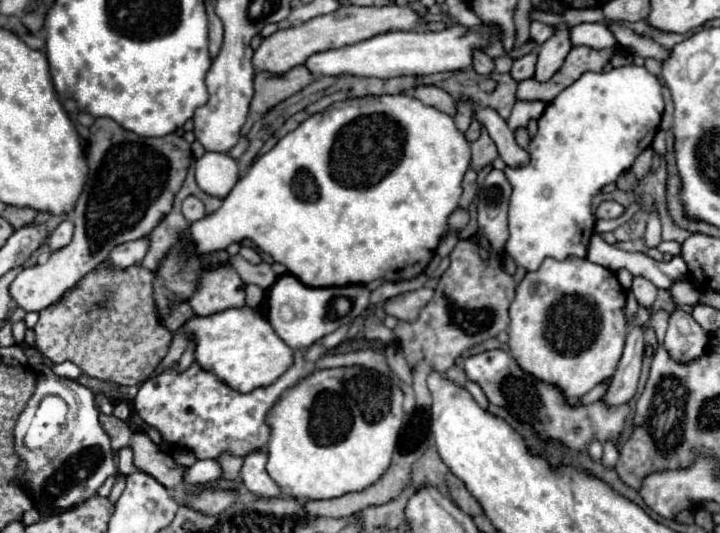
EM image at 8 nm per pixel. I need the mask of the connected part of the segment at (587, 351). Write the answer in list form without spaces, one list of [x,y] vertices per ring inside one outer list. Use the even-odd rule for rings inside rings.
[[[566,257],[562,261],[546,259],[538,271],[526,273],[516,287],[508,325],[510,353],[526,373],[538,377],[540,381],[558,385],[570,399],[580,399],[594,385],[614,375],[628,333],[624,305],[626,295],[614,271],[580,257]]]

